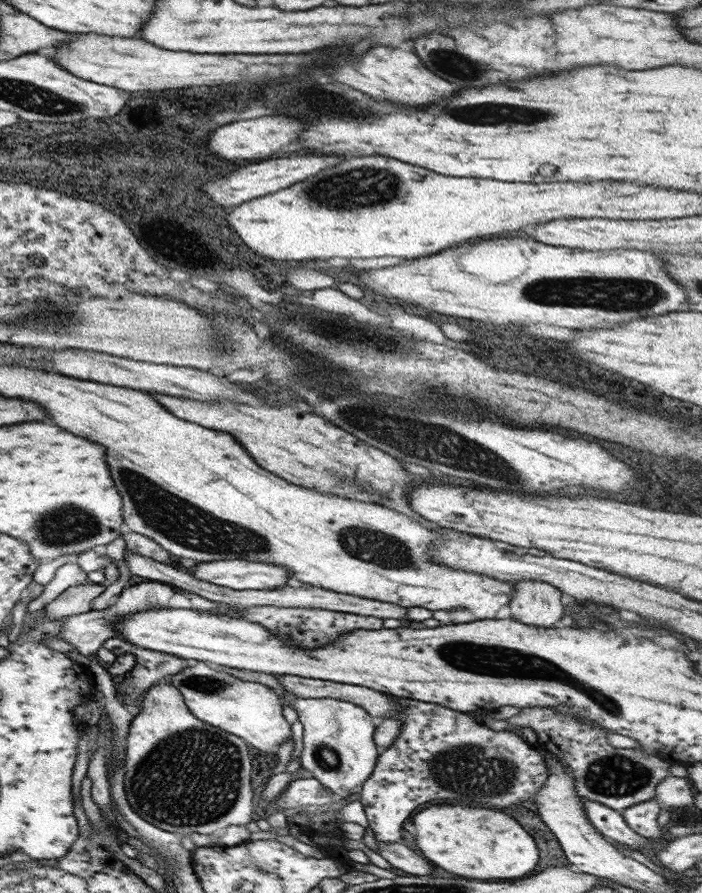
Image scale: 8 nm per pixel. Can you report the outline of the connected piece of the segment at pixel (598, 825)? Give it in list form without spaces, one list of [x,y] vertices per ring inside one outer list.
[[[592,800],[583,802],[582,807],[587,820],[603,837],[609,837],[613,842],[629,849],[639,851],[639,848],[648,847],[654,850],[655,843],[633,832],[623,820],[620,811]]]

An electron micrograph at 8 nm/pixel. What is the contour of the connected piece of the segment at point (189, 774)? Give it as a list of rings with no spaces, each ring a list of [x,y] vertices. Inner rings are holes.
[[[168,681],[148,686],[142,697],[141,710],[138,710],[128,726],[122,761],[122,783],[131,810],[158,829],[180,836],[191,833],[211,835],[220,833],[228,826],[249,823],[253,812],[253,796],[249,788],[251,764],[245,741],[191,715],[181,700],[180,692]]]

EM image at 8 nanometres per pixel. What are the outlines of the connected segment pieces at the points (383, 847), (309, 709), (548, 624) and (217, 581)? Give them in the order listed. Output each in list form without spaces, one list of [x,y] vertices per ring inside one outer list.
[[[376,841],[377,854],[383,857],[392,868],[402,870],[413,876],[425,876],[431,872],[431,866],[425,858],[411,852],[401,843],[382,843]]]
[[[283,696],[279,702],[289,706],[298,715],[302,728],[302,748],[300,766],[309,770],[313,778],[333,794],[341,797],[359,790],[363,781],[371,774],[378,752],[372,741],[376,719],[367,714],[363,708],[335,698],[296,698],[286,703]]]
[[[535,580],[513,583],[513,598],[509,600],[511,618],[539,628],[553,628],[563,616],[559,594],[553,586]]]
[[[249,560],[198,562],[187,571],[197,580],[231,590],[273,590],[292,583],[287,568]]]

